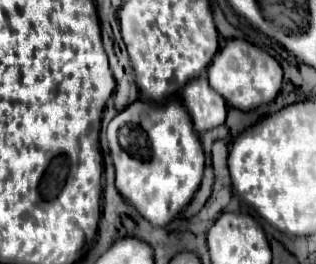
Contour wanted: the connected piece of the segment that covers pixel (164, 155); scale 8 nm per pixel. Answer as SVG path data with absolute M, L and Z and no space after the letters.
M135 101L111 119L107 127L107 139L115 165L115 187L121 197L153 225L163 227L179 216L199 189L205 169L205 153L199 135L193 131L193 123L189 123L189 113L185 111L183 103L169 101L165 105L155 105L149 101Z

